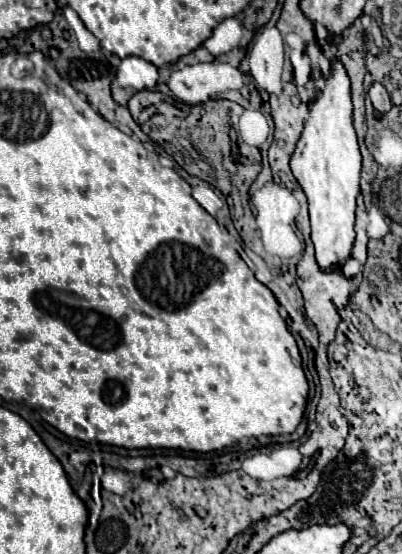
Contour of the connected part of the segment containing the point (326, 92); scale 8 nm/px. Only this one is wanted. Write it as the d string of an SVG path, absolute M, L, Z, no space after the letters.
M333 60L331 76L327 78L321 94L311 102L309 118L303 124L303 134L291 156L291 172L309 200L311 240L315 244L315 258L323 270L329 270L333 262L347 262L355 240L353 222L355 198L359 194L361 152L351 116L349 76L345 66L339 60Z

